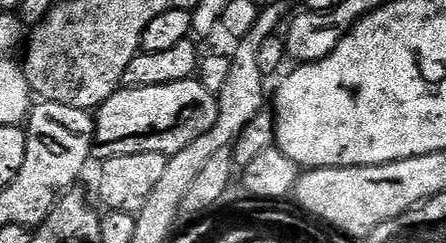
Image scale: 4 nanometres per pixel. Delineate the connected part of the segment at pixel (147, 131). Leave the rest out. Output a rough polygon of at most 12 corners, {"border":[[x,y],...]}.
{"border":[[193,78],[121,86],[94,112],[94,152],[186,150],[214,126]]}

